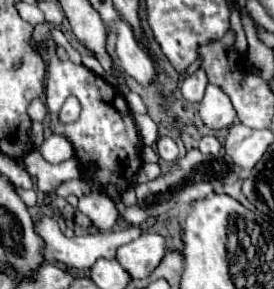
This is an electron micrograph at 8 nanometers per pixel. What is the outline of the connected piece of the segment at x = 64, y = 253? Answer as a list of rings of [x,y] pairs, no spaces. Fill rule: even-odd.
[[[42,218],[38,224],[36,224],[36,230],[38,234],[44,238],[46,242],[46,248],[44,248],[44,256],[46,256],[46,262],[62,262],[66,266],[72,266],[76,270],[84,270],[88,272],[98,258],[108,258],[108,260],[114,260],[116,258],[116,250],[122,246],[122,244],[128,244],[130,240],[134,240],[134,236],[138,236],[140,228],[126,228],[126,230],[120,230],[120,232],[98,232],[98,234],[86,234],[86,236],[74,236],[74,238],[66,238],[58,224],[52,220],[52,218]]]

